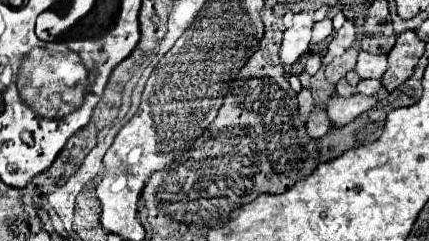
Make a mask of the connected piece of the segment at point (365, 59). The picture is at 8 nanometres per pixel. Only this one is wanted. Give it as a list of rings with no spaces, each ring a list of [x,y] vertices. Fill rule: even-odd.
[[[360,52],[358,54],[358,64],[356,64],[356,74],[366,80],[366,78],[382,78],[388,68],[386,54],[368,54]]]

